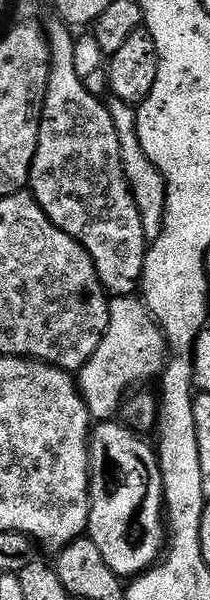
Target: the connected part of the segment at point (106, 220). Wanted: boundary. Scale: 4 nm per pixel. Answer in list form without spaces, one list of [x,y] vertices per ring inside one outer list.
[[[52,20],[46,23],[45,33],[51,53],[51,71],[47,95],[43,105],[43,115],[39,125],[37,156],[31,169],[30,193],[35,195],[37,204],[73,240],[77,240],[89,252],[95,262],[97,276],[104,290],[111,296],[131,296],[140,289],[143,281],[143,261],[149,245],[145,228],[141,228],[141,212],[137,212],[131,185],[127,183],[125,168],[121,160],[121,140],[113,124],[113,116],[103,98],[95,98],[89,88],[85,88],[83,78],[77,76],[76,35],[72,27],[64,22]]]

